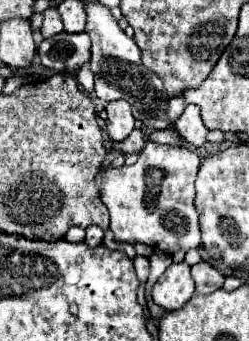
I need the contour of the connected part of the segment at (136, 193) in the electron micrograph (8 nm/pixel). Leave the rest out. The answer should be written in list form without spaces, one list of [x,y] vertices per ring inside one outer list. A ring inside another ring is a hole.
[[[148,142],[136,164],[108,168],[102,176],[100,196],[110,210],[110,230],[118,242],[148,244],[150,248],[174,254],[200,246],[200,212],[194,206],[194,182],[200,168],[200,156],[184,146],[166,146]]]

